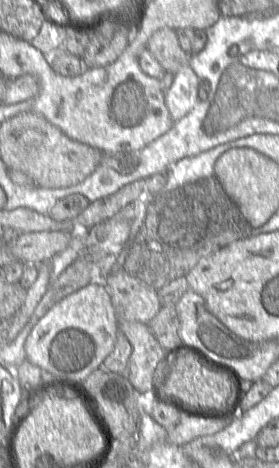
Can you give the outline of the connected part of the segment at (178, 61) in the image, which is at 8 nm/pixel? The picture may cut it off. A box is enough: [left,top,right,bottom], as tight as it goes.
[147,27,191,74]

